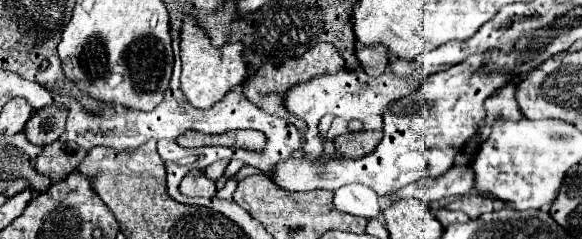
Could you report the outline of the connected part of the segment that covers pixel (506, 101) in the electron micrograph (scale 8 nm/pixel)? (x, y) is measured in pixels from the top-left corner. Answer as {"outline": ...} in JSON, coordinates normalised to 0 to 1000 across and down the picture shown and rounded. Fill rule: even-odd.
{"outline":[[[890,335],[876,343],[873,360],[863,360],[859,377],[852,377],[852,393],[845,393],[835,427],[835,494],[842,494],[842,510],[852,502],[876,502],[876,510],[893,510],[900,494],[900,477],[893,477],[893,444],[887,444],[887,385]]]}

